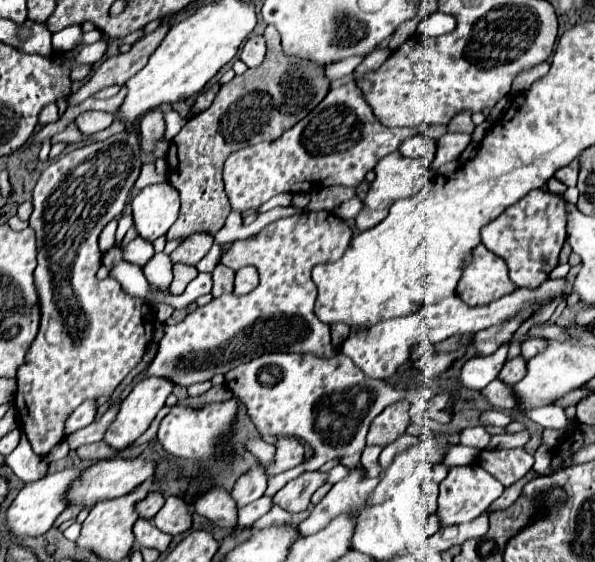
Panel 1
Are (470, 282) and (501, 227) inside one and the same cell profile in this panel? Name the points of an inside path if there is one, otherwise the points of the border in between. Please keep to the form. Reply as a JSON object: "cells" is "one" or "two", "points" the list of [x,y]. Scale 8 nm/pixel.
{"cells":"two","points":[[482,244],[489,251],[505,260],[510,282],[512,286],[515,286],[515,290]]}

